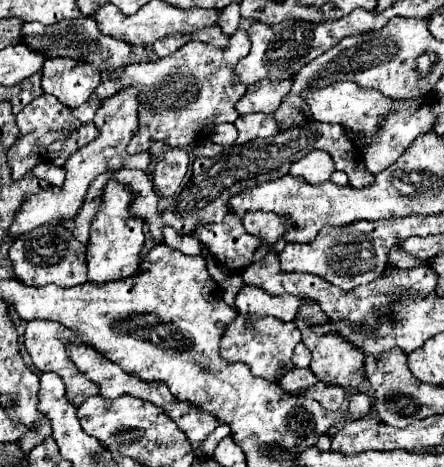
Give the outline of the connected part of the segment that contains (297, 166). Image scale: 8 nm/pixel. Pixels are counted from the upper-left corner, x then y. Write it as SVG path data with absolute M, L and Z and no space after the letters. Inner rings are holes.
M314 150L310 154L306 154L304 158L300 158L298 162L292 164L290 174L292 176L302 176L306 182L320 186L324 182L330 180L332 172L334 172L334 162L332 156L324 150Z

